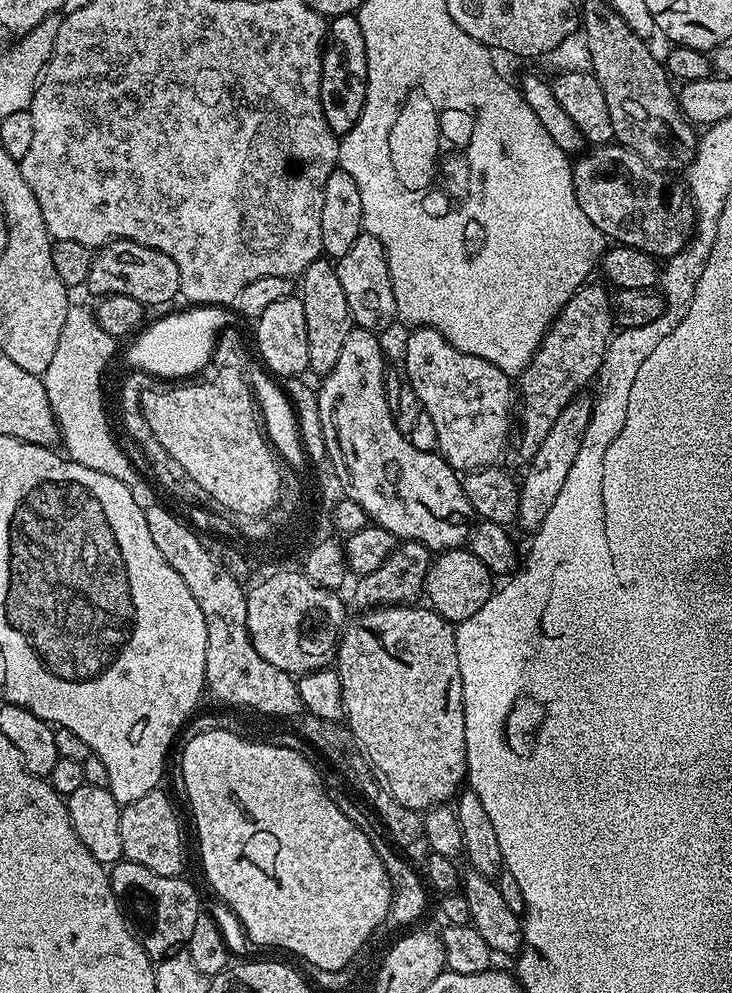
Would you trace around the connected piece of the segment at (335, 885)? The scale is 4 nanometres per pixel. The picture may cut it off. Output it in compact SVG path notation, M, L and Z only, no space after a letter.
M208 728L197 736L192 736L184 744L184 753L180 756L180 776L184 779L184 792L188 795L188 804L192 807L192 820L196 823L196 840L200 843L200 864L204 867L204 876L208 884L224 899L224 904L232 908L240 919L244 932L256 944L265 944L268 948L285 948L304 959L305 965L313 964L322 970L338 970L348 966L360 955L360 947L372 936L372 931L388 918L392 905L392 883L382 858L374 850L370 838L332 800L331 791L320 785L320 776L316 768L296 748L287 748L284 744L263 744L260 740L247 740L236 736L228 728Z

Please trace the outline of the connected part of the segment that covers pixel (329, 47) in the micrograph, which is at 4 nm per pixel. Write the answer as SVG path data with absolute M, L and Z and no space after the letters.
M355 15L333 16L330 20L330 31L327 33L324 45L324 61L320 75L320 101L322 102L322 114L326 114L326 122L337 137L342 138L350 130L354 130L354 126L364 109L367 89L366 42L362 38L362 26L359 19Z

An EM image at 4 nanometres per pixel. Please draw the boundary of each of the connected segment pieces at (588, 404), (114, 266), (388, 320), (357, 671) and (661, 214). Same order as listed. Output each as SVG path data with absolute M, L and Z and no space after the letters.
M581 394L571 400L566 410L558 414L550 434L546 434L546 439L531 453L532 461L528 464L528 473L520 482L517 516L519 528L535 532L540 528L542 519L550 512L550 507L554 506L554 501L566 482L566 474L570 474L570 466L574 466L574 458L578 458L578 450L582 448L582 438L586 434L588 424L592 421L593 401L587 400L586 397L587 395Z
M111 240L92 257L87 291L96 292L97 297L126 294L146 306L168 304L180 296L178 266L166 254L129 240Z
M361 234L354 242L354 246L350 246L350 251L345 256L339 257L336 273L338 274L338 282L342 282L342 290L346 293L346 306L350 306L352 323L355 327L365 328L380 334L383 333L383 328L390 327L394 322L397 323L394 286L390 282L390 266L386 258L386 250L382 246L382 242L378 242L378 238Z
M394 604L391 606L372 606L361 616L354 615L340 637L339 648L336 651L334 667L342 682L342 700L344 702L344 720L349 730L364 746L364 753L373 769L382 777L383 783L392 793L398 803L407 808L427 810L440 804L448 804L461 791L467 777L465 723L463 721L462 677L458 664L458 649L455 645L456 629L448 621L433 612L431 607L413 606L410 604Z
M618 143L601 144L599 146L589 147L587 150L579 153L571 161L572 165L572 181L574 182L574 194L578 198L578 206L582 206L583 212L586 213L586 218L590 218L590 222L594 222L597 230L603 234L609 241L615 242L617 245L626 247L641 248L655 258L676 258L681 255L680 252L684 248L684 239L689 239L690 233L694 228L694 209L690 203L689 197L686 195L686 188L683 183L675 184L673 177L666 172L659 172L650 167L649 164L644 164L642 158L638 158L638 154L634 154L634 150L624 148Z

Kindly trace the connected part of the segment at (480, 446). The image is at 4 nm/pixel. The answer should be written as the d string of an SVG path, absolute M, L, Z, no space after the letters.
M413 327L412 332L408 336L408 341L404 344L404 372L407 387L414 390L414 394L418 394L423 411L430 414L431 420L434 421L434 430L438 430L438 442L436 447L444 461L450 467L457 470L475 470L478 468L491 468L499 465L500 455L504 452L504 447L508 444L508 415L514 412L514 384L509 376L502 370L498 370L498 366L494 366L490 362L486 362L482 358L474 358L470 354L462 354L454 346L450 346L450 342L446 342L446 338L442 334L438 334L438 330L433 328Z

